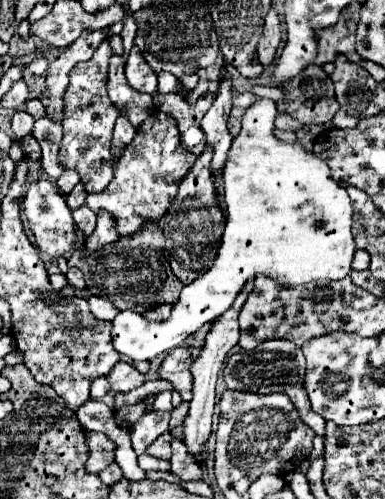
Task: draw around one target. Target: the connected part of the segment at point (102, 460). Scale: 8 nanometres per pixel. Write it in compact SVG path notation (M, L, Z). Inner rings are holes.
M86 430L86 446L88 446L88 462L86 470L90 474L100 474L114 462L114 452L116 444L102 432L92 432Z

